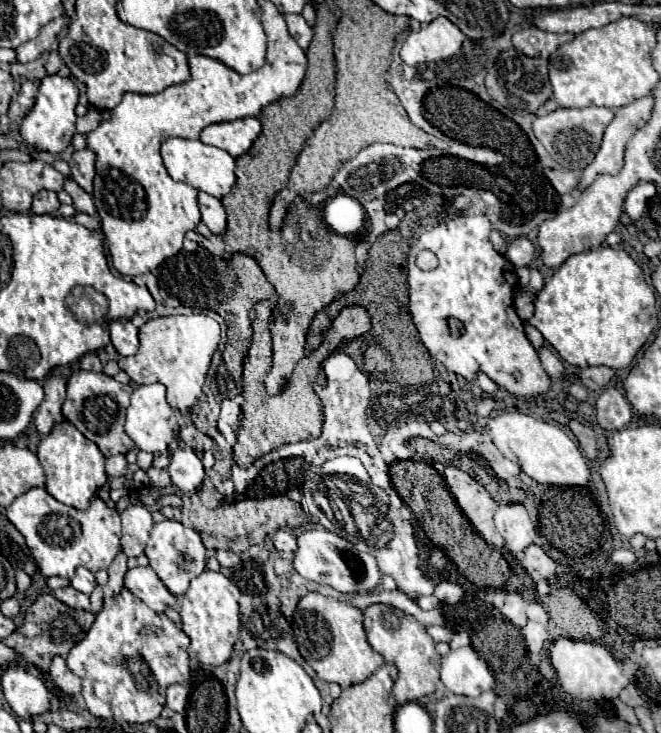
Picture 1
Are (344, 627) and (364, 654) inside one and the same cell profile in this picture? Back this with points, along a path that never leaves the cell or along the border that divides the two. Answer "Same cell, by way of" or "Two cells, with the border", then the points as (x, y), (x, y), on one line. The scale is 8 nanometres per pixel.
Same cell, by way of (361, 657)

